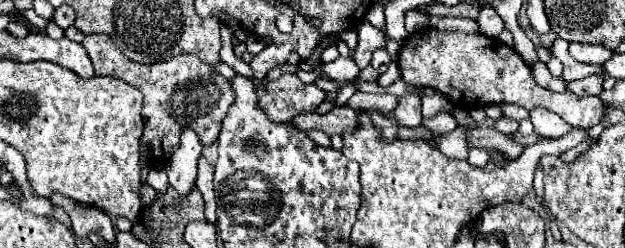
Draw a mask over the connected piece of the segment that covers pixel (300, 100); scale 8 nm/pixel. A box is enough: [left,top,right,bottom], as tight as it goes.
[257,74,327,122]

